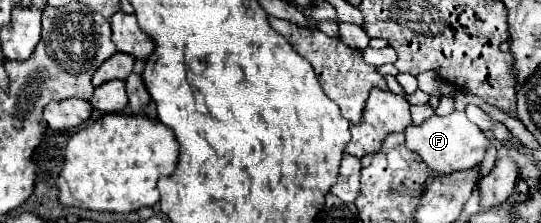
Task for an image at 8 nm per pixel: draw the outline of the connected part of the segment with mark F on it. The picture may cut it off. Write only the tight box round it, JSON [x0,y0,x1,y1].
[403,111,489,175]

